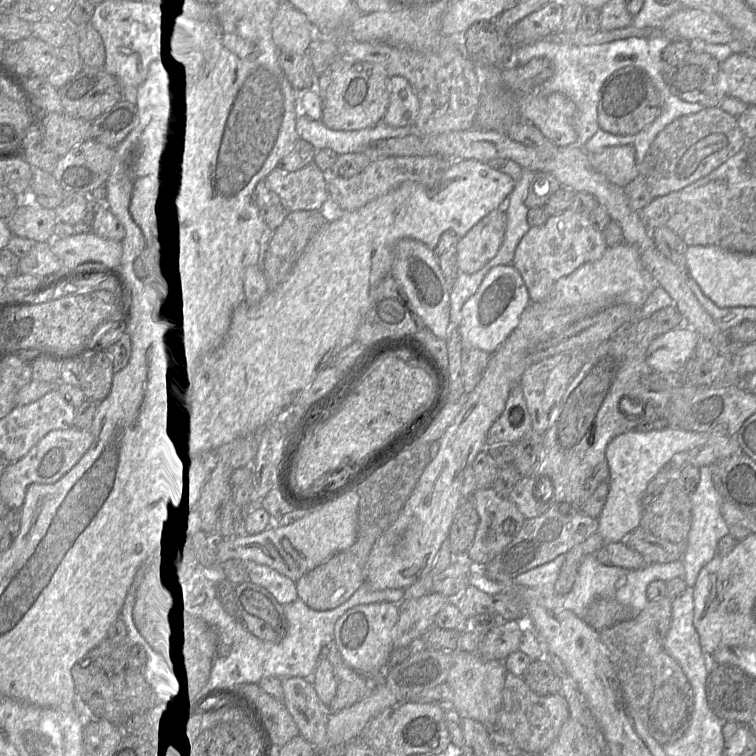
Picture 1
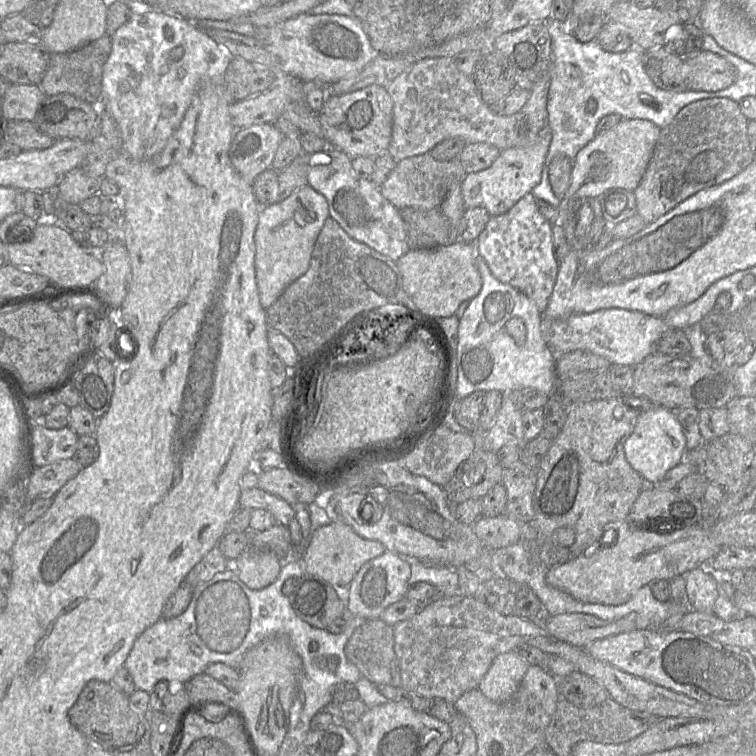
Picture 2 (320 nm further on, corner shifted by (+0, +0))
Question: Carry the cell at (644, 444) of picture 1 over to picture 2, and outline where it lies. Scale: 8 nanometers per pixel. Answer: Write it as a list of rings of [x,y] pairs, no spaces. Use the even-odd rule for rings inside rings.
[[[662,406],[640,412],[632,434],[624,444],[625,456],[629,464],[647,482],[657,484],[665,474],[684,460],[686,438],[676,413]]]

